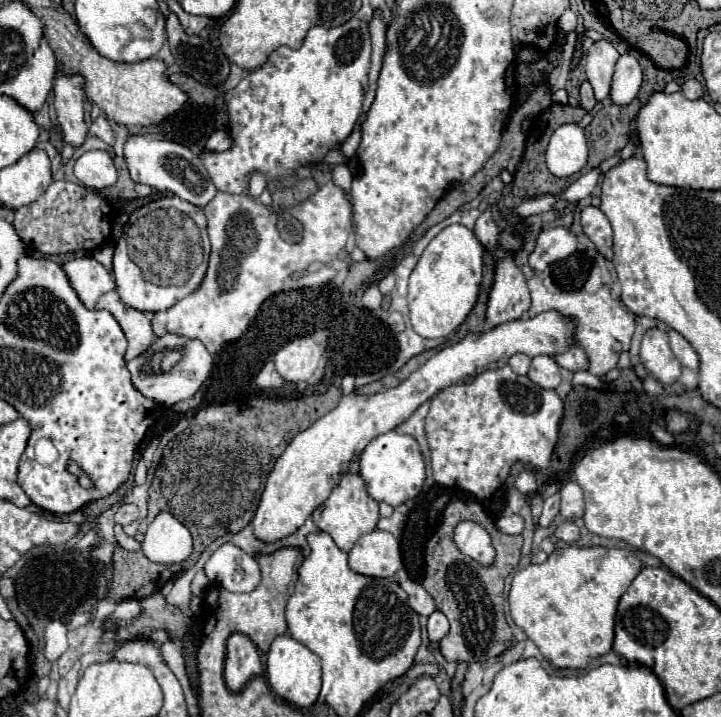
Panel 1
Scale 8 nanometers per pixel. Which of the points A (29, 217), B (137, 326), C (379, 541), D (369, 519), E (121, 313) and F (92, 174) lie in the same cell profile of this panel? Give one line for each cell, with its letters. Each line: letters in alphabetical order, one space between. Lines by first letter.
A
B E
C
D
F

